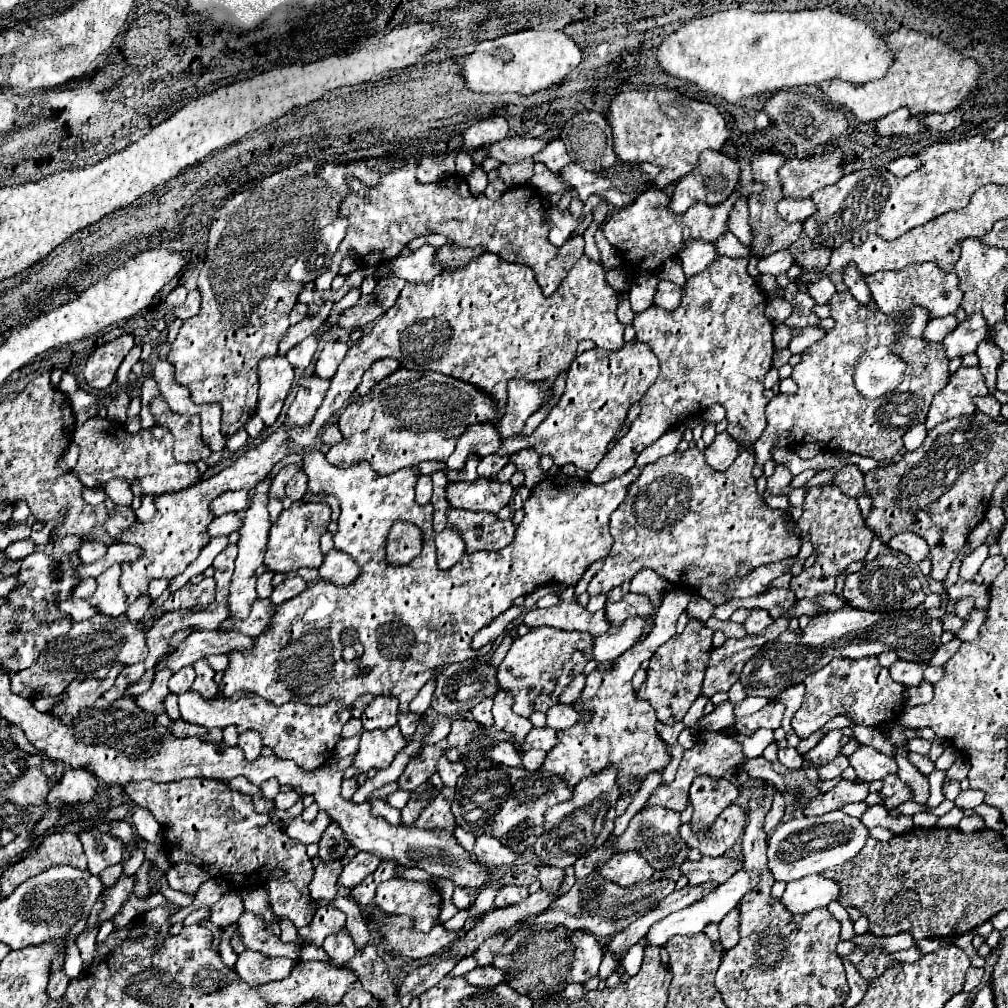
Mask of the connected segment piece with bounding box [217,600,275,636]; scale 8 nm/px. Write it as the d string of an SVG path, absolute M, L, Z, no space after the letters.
M255 600L247 620L227 618L225 622L219 624L217 630L223 630L223 632L233 632L235 630L235 632L241 632L245 636L257 636L259 632L263 632L267 628L273 612L275 612L275 606L269 600Z

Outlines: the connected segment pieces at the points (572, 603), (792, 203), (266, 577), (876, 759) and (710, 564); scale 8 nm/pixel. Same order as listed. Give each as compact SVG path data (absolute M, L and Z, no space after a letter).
M563 596L557 606L551 608L533 608L531 612L525 614L523 618L525 624L529 626L553 626L559 630L583 630L591 632L593 636L605 634L611 624L605 618L605 610L599 610L595 614L589 614L577 598Z
M783 198L777 204L777 210L787 222L801 222L801 224L817 212L811 200L793 200L793 198Z
M271 570L257 578L257 596L259 596L259 598L267 598L267 596L271 594L271 590L273 590L271 578L273 578L273 572L271 572Z
M861 746L855 754L849 756L851 768L863 782L883 780L889 774L897 774L897 762L891 756L885 756L869 746Z
M689 448L687 452L673 452L649 464L641 472L641 476L629 486L629 494L623 504L619 504L619 508L611 514L613 546L603 560L603 568L589 582L587 592L591 596L607 594L621 582L631 580L639 570L651 568L673 586L681 586L685 590L699 590L699 596L711 600L713 604L721 604L719 598L709 592L711 586L719 582L719 578L731 578L731 574L743 576L755 566L779 562L779 558L799 554L799 540L795 536L789 536L783 526L783 510L769 508L757 496L755 478L751 476L753 466L753 454L749 450L741 450L741 454L727 470L715 472L705 462L703 452L697 448Z

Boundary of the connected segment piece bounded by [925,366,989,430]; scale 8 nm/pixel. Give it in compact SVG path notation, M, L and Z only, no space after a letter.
M961 366L955 374L951 374L947 386L943 392L935 394L925 428L935 428L937 424L949 420L949 418L959 418L959 416L971 416L975 412L973 396L987 396L987 386L985 378L979 368L965 368Z

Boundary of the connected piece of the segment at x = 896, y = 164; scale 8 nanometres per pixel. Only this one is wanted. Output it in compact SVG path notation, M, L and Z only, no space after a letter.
M903 156L903 158L897 158L893 162L889 162L887 170L891 174L895 174L897 178L905 178L907 174L911 174L913 170L919 168L919 160L915 156Z

